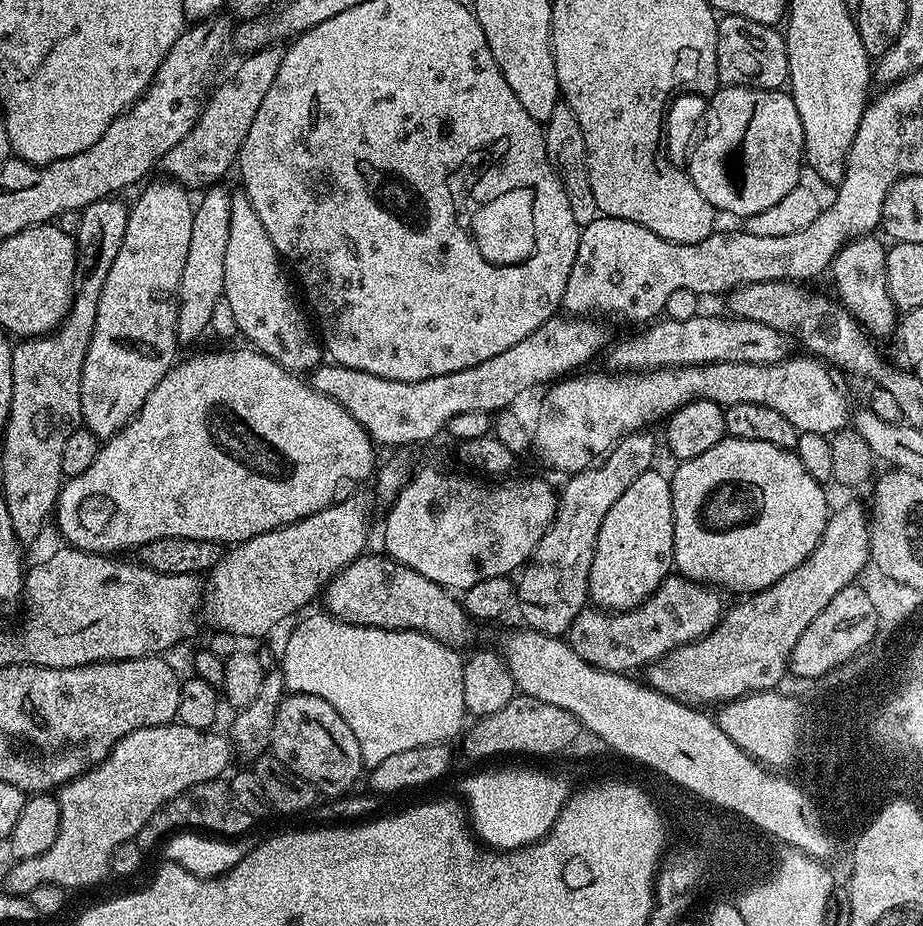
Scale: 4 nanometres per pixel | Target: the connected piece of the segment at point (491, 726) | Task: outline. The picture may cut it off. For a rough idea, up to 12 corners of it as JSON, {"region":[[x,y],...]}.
{"region":[[523,694],[462,736],[472,760],[552,756],[582,731]]}

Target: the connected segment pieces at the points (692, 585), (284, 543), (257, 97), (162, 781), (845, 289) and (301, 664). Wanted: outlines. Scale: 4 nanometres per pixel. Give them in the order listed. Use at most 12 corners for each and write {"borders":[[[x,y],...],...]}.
{"borders":[[[669,574],[636,608],[585,606],[566,639],[586,662],[635,673],[702,638],[726,603]],[[368,500],[229,547],[202,612],[264,636],[368,544]],[[283,47],[211,89],[165,177],[207,190],[233,171]],[[179,722],[134,730],[59,789],[60,829],[7,891],[88,888],[114,850],[234,747]],[[865,234],[832,260],[839,303],[873,337],[897,331],[885,245]],[[297,619],[278,668],[369,769],[465,731],[464,660],[424,632]]]}

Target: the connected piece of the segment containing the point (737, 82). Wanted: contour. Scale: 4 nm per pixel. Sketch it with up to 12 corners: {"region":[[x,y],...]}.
{"region":[[721,15],[719,83],[783,89],[788,47],[771,24]]}

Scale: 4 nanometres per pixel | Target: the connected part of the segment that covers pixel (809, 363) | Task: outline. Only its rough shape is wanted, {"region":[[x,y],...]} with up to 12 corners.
{"region":[[813,355],[560,378],[534,452],[563,474],[692,400],[754,402],[831,437],[840,376]]}

